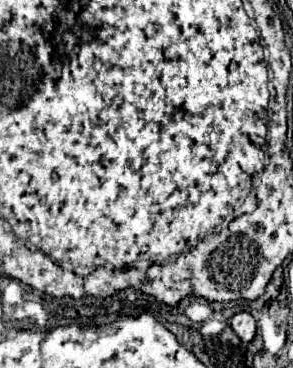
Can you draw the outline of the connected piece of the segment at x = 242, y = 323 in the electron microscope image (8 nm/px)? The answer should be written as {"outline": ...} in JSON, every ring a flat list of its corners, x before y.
{"outline":[[237,312,231,320,229,320,233,332,243,340,243,342,251,342,255,336,255,320,249,312]]}

